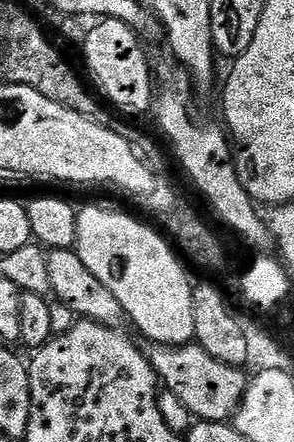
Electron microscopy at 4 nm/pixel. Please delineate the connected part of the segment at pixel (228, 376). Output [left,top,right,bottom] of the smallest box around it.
[149,344,248,422]

